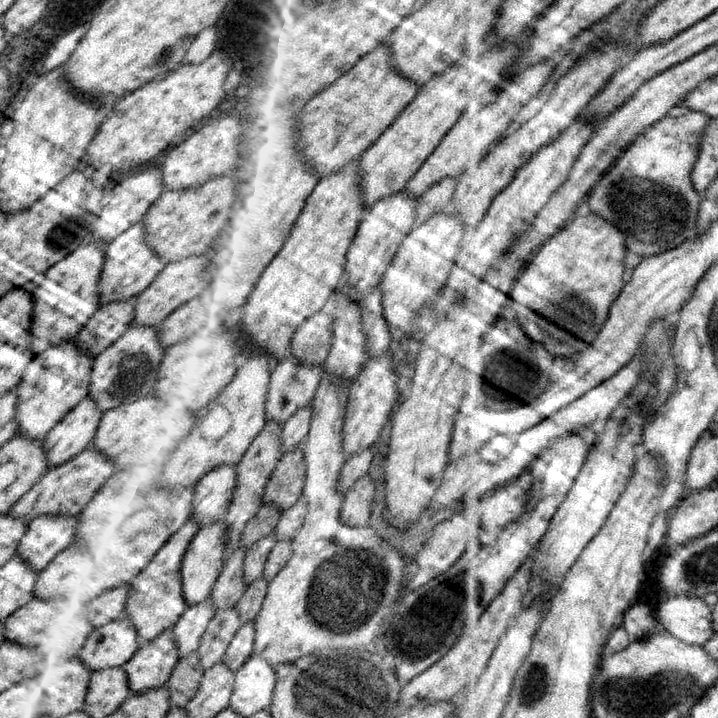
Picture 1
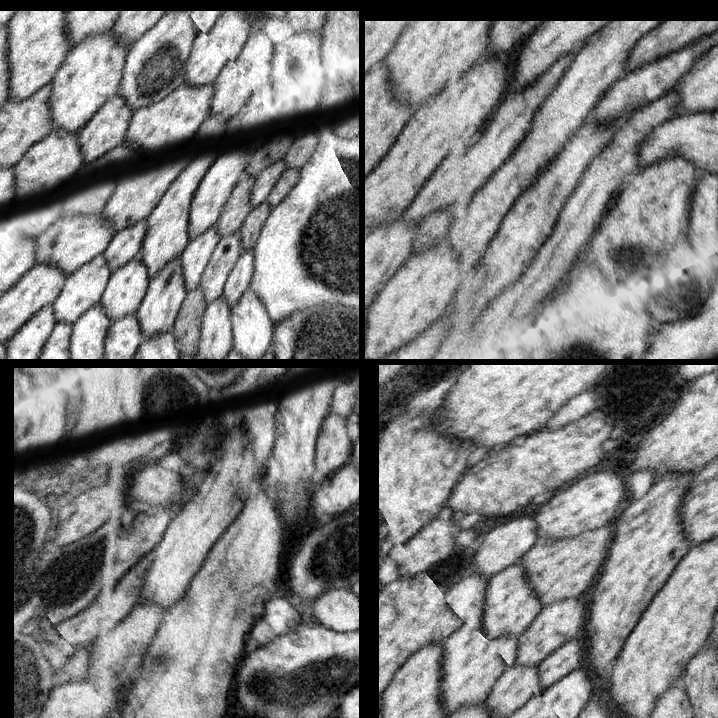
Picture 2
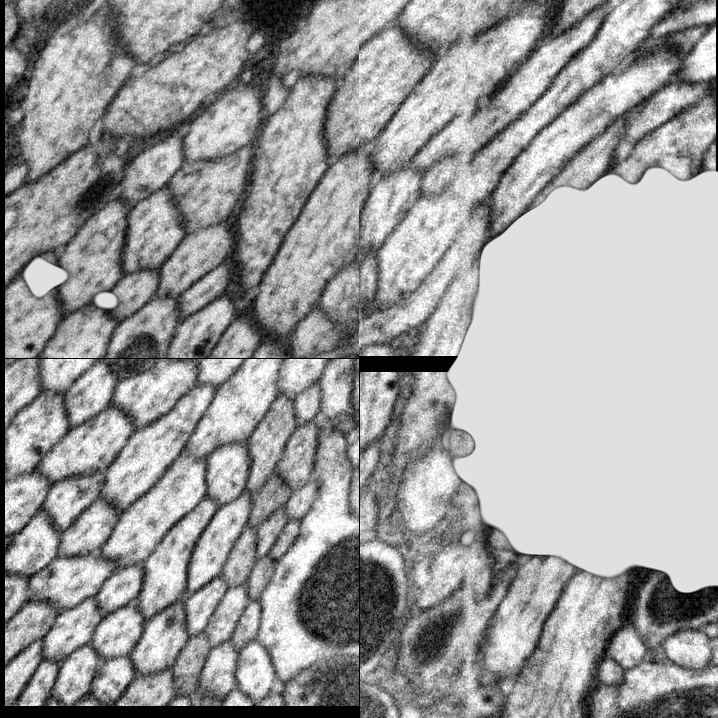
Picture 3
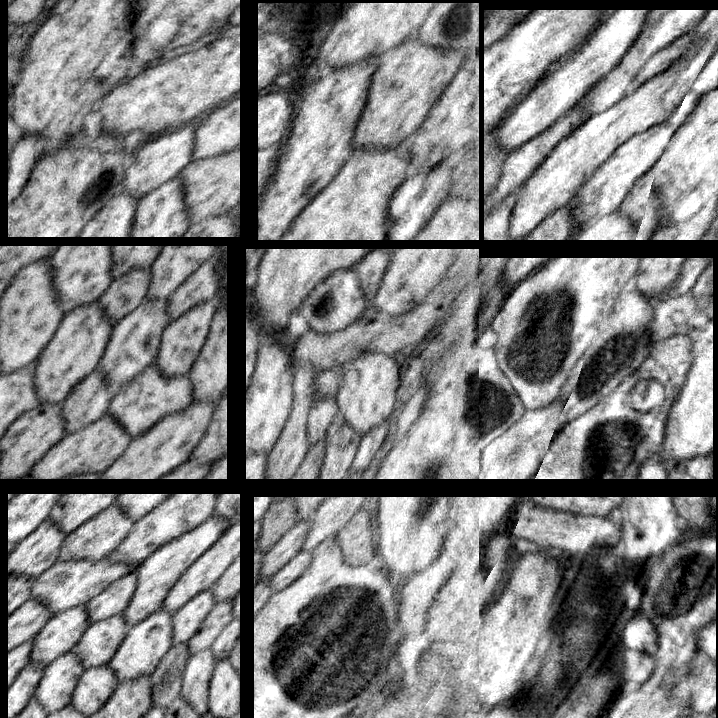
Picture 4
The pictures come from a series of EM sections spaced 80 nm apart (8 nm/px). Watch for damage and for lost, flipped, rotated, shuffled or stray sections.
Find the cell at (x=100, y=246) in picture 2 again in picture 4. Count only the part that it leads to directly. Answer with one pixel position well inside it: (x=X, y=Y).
(x=65, y=585)

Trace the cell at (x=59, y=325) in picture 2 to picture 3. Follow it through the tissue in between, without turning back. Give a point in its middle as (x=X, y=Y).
(x=37, y=693)

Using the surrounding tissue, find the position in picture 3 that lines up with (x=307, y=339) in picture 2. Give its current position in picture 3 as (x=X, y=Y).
(x=312, y=684)

